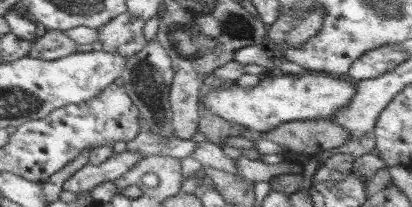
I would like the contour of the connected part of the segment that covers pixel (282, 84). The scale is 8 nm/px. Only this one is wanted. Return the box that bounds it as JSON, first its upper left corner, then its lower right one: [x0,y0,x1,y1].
[203,72,357,131]

